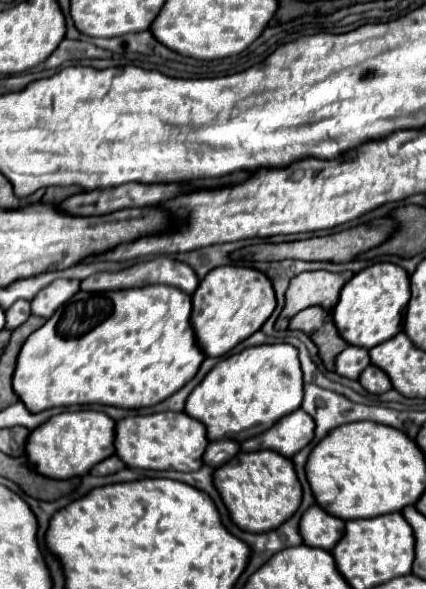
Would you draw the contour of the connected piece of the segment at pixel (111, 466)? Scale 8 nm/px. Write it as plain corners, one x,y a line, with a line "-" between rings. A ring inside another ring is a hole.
113,456
113,458
107,458
107,460
99,462
91,472
97,474
97,476
107,476
107,474
115,474
115,472
119,472
123,468
125,468
125,464
121,462
121,458

